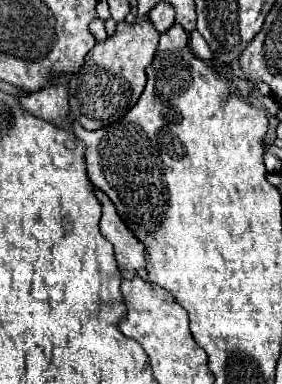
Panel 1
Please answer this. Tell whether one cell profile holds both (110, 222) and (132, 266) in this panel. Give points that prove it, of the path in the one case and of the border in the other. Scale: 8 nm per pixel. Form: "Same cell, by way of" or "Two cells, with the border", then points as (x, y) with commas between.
Same cell, by way of (122, 244)

